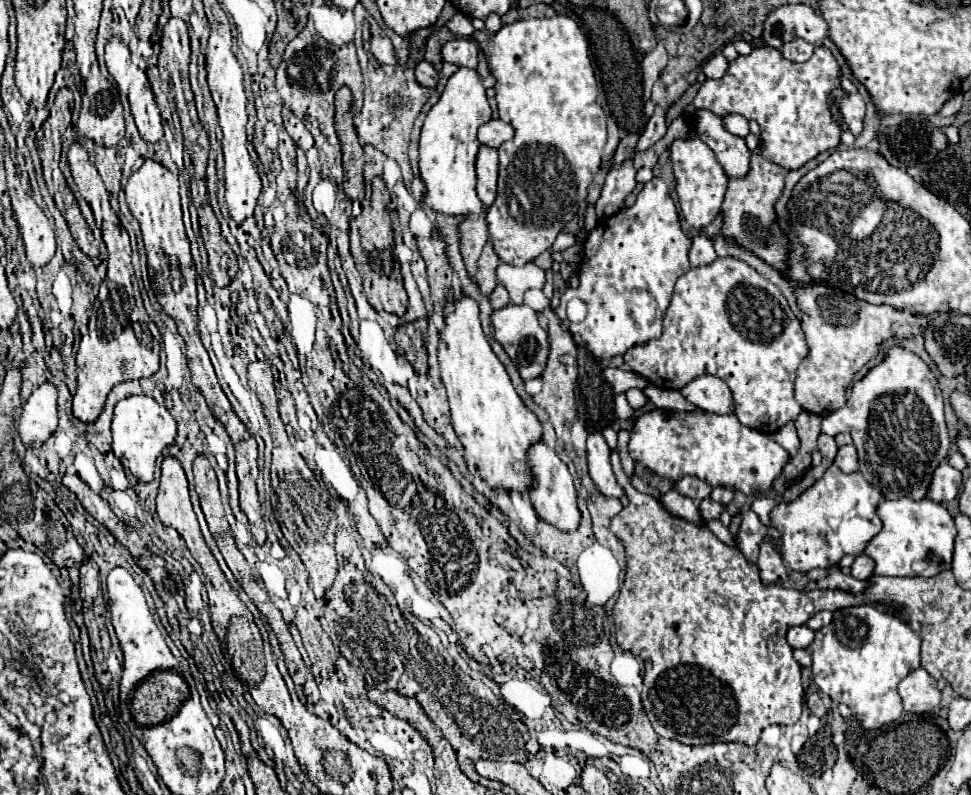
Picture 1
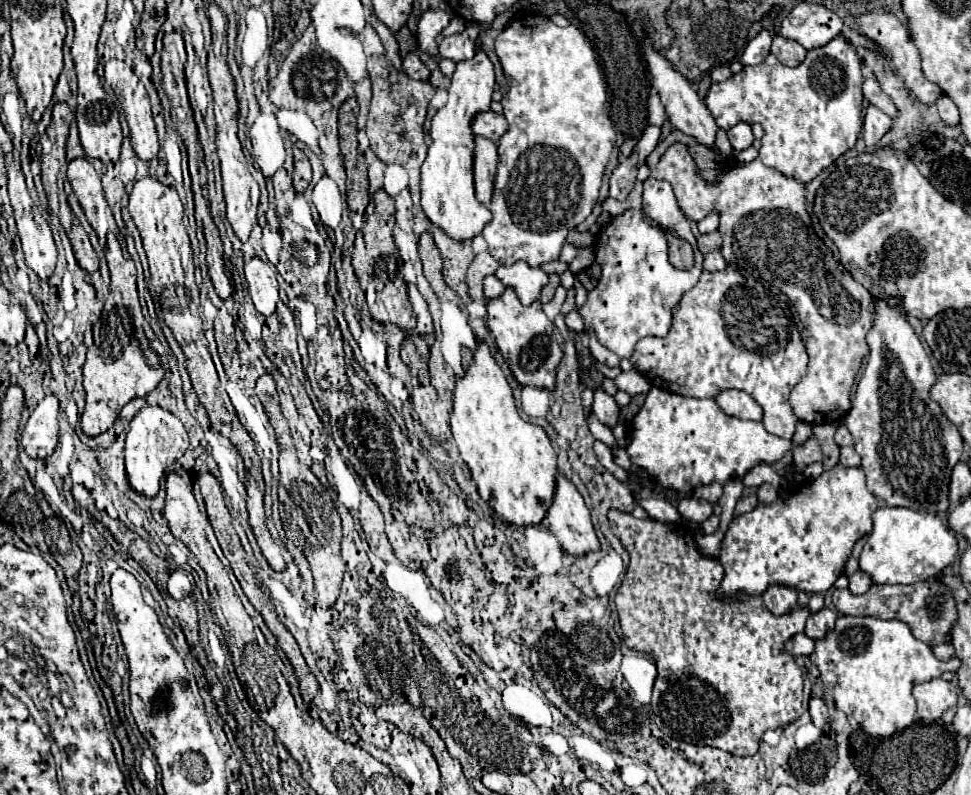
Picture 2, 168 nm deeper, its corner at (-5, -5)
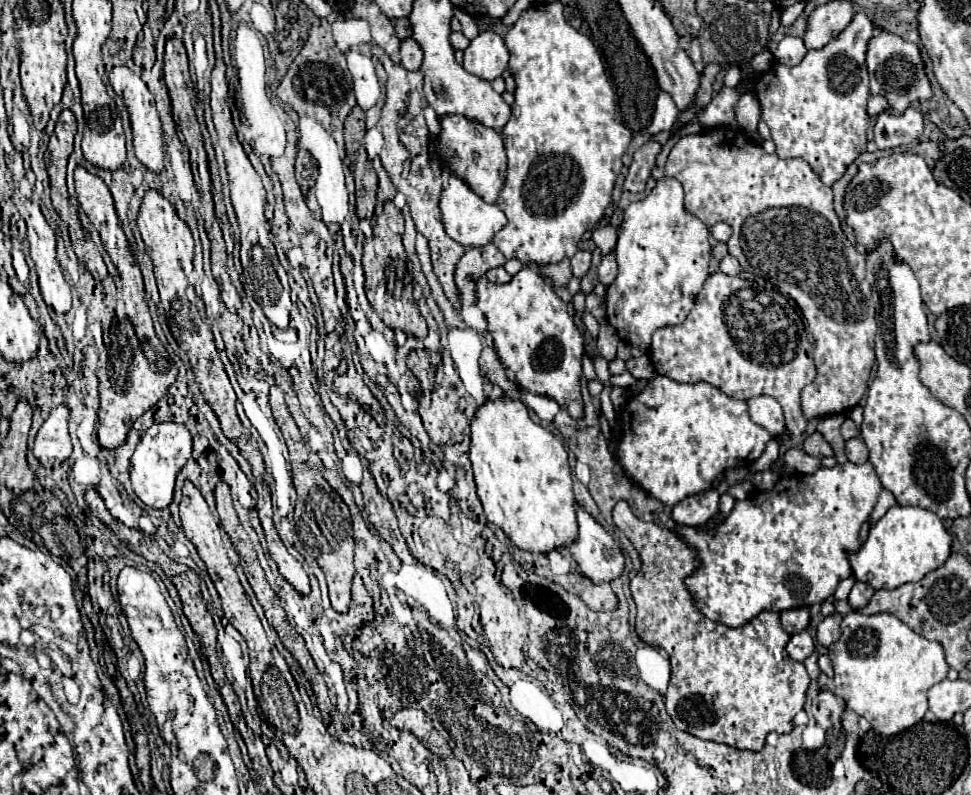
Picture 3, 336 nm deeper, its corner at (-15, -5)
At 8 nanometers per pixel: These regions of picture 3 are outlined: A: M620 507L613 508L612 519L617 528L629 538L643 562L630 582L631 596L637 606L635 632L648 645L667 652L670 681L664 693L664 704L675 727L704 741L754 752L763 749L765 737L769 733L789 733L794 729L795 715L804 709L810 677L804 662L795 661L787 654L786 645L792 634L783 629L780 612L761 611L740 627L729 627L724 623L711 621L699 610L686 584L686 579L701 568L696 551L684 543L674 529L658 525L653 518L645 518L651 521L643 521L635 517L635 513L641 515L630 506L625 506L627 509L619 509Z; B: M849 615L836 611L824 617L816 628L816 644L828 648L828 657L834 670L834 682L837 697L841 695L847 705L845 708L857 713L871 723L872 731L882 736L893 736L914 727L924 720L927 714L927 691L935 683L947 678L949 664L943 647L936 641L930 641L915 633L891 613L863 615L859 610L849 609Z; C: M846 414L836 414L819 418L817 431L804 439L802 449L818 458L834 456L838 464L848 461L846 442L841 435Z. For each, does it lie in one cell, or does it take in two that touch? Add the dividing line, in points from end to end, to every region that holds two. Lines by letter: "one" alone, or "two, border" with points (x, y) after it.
A: one
B: two, border (843, 613), (840, 622), (841, 634), (827, 647)
C: two, border (817, 430), (830, 446), (834, 455)

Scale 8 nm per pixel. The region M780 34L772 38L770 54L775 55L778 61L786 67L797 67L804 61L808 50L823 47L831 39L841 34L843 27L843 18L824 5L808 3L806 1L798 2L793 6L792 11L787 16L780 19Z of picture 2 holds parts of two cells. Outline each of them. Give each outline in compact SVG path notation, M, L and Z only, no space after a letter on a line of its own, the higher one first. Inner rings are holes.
M806 1L798 2L798 4L793 6L792 11L787 16L781 17L780 20L780 35L797 41L807 50L823 47L831 39L841 34L843 27L843 18L836 11L832 11L824 7L824 5L817 5Z
M778 34L772 38L770 54L775 55L778 61L786 67L797 67L804 61L808 50L793 39L787 39Z

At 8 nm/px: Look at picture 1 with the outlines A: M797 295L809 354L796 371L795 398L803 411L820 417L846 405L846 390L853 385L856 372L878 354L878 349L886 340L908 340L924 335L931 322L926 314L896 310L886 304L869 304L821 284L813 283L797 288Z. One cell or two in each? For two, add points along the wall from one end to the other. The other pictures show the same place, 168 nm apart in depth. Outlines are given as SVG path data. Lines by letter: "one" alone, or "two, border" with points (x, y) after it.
A: one

